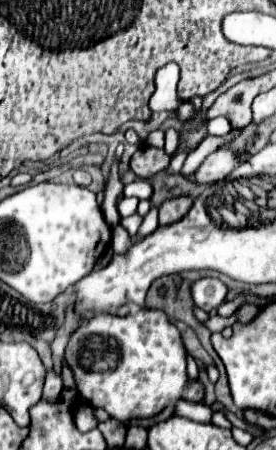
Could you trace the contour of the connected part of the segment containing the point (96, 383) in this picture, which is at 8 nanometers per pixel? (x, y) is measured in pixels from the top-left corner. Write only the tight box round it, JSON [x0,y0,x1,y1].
[65,308,203,426]

